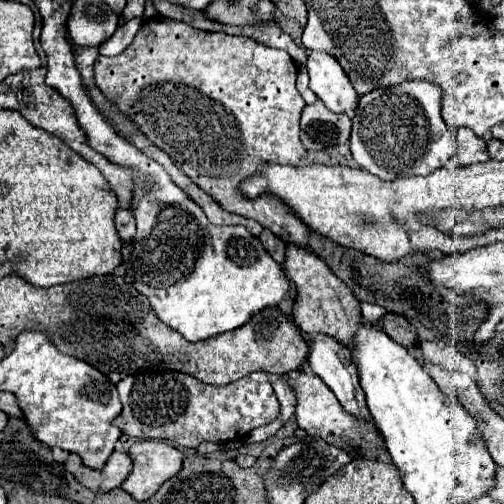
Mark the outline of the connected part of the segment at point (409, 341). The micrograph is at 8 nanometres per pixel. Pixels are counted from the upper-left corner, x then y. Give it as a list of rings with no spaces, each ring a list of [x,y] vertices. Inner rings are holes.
[[[387,314],[383,320],[379,320],[379,326],[381,326],[397,344],[403,344],[405,348],[419,346],[419,338],[417,338],[415,328],[413,328],[403,316]]]

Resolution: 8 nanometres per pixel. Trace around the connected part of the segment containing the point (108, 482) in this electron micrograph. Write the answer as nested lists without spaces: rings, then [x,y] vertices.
[[[113,452],[103,470],[93,470],[83,464],[77,454],[69,454],[65,468],[93,492],[107,492],[123,484],[133,468],[133,460],[127,452]]]

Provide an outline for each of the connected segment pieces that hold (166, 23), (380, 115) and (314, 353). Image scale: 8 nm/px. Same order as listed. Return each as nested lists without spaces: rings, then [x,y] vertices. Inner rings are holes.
[[[155,16],[155,18],[149,18],[143,22],[143,26],[139,28],[139,32],[135,34],[135,40],[119,54],[119,56],[99,56],[95,60],[95,80],[97,80],[97,86],[103,88],[103,94],[109,98],[109,100],[115,100],[115,104],[119,102],[119,108],[135,122],[139,124],[141,132],[159,148],[163,148],[171,158],[175,158],[179,164],[181,164],[181,170],[197,184],[201,186],[209,196],[213,196],[225,210],[229,212],[235,212],[235,214],[241,214],[241,216],[247,216],[247,218],[253,218],[257,220],[263,228],[269,228],[275,236],[279,236],[283,242],[287,244],[295,244],[299,248],[305,248],[305,250],[311,250],[311,244],[309,244],[309,228],[301,224],[301,220],[289,210],[285,208],[279,200],[275,200],[273,196],[259,196],[255,200],[247,200],[243,198],[239,192],[237,192],[237,184],[251,176],[259,164],[263,160],[267,162],[277,162],[277,164],[299,164],[301,156],[305,154],[305,148],[299,140],[299,120],[301,120],[301,110],[305,108],[305,102],[301,98],[301,94],[295,90],[295,76],[297,76],[297,64],[291,60],[291,56],[285,52],[285,50],[277,50],[277,48],[271,48],[271,46],[265,46],[249,36],[231,36],[231,34],[225,34],[225,32],[205,32],[205,30],[197,30],[185,22],[175,22],[175,20],[169,20],[169,18],[163,18],[163,16]]]
[[[425,80],[403,82],[365,94],[353,116],[351,154],[367,172],[395,180],[401,176],[427,176],[445,166],[455,152],[455,136],[441,118],[441,90]]]
[[[307,334],[307,344],[309,344],[309,356],[307,356],[307,362],[311,366],[311,370],[335,392],[337,400],[341,402],[341,406],[355,414],[357,418],[365,418],[369,420],[369,410],[367,410],[367,404],[365,404],[365,396],[363,396],[363,390],[359,388],[359,376],[355,372],[355,362],[351,360],[351,354],[349,350],[339,344],[335,338],[327,336],[327,334]]]

